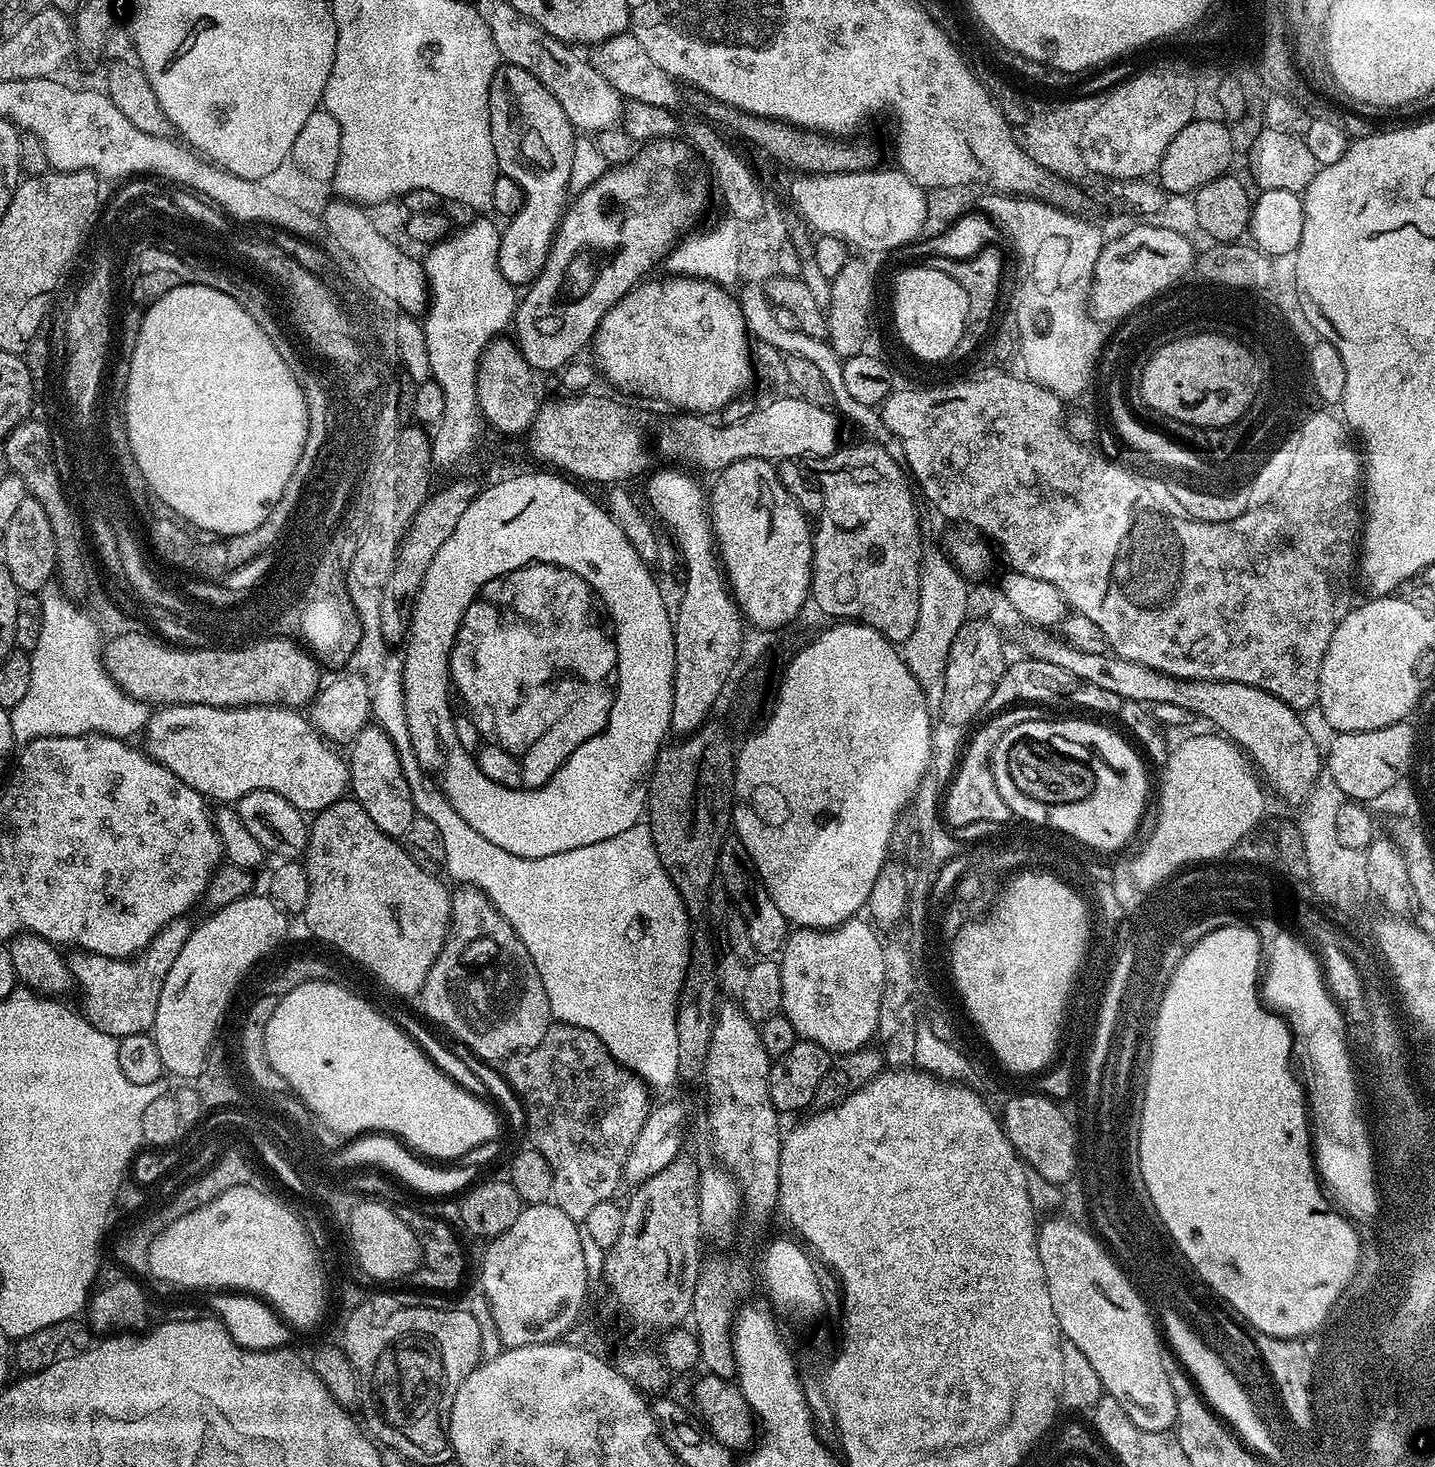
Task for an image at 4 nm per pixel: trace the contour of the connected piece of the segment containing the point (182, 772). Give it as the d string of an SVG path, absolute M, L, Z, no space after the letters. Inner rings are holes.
M170 704L160 706L148 717L148 727L142 733L142 739L144 739L145 744L143 744L143 747L152 759L157 760L162 766L166 766L174 774L178 774L178 778L182 778L182 782L186 782L186 786L198 790L209 801L222 800L218 802L235 802L241 800L246 794L250 794L254 790L274 790L274 794L282 794L282 798L286 798L286 802L290 802L299 812L315 814L326 810L334 802L345 799L346 793L350 788L348 761L341 753L340 756L336 753L339 752L337 745L333 744L331 740L325 740L323 734L313 726L311 719L305 713L303 716L302 713L304 712L297 710L295 707L285 707L283 704L246 705L241 708L219 708L214 705L202 704Z

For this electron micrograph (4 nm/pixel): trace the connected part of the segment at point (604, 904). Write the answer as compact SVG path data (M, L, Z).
M385 655L376 673L376 684L374 680L371 689L371 715L400 752L402 774L406 774L410 798L417 813L430 818L430 822L438 826L438 834L442 834L447 875L452 875L457 885L471 885L487 896L499 910L500 917L514 930L528 951L528 959L534 962L538 978L542 978L553 1021L598 1034L617 1064L643 1080L649 1089L676 1084L680 1049L676 1037L676 1003L688 969L690 913L658 858L647 823L630 826L630 830L622 830L622 834L614 834L606 842L577 844L574 850L562 850L562 854L533 860L518 858L518 854L510 854L502 850L502 846L486 842L486 838L482 838L482 834L478 834L478 830L469 826L466 818L450 806L443 790L422 770L418 758L412 753L410 730L406 724L403 659L399 655Z

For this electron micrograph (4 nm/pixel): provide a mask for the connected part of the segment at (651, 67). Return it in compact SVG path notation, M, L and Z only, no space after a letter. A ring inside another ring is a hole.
M625 30L619 36L609 39L607 42L593 47L590 52L590 59L594 70L606 78L616 90L618 90L625 101L645 103L649 106L658 106L675 109L675 104L681 103L680 84L676 78L671 76L650 54L646 54L642 42L632 35L631 31Z

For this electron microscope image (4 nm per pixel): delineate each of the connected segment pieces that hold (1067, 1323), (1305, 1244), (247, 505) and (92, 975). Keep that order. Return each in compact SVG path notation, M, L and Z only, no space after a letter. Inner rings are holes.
M1060 1216L1039 1225L1036 1249L1050 1294L1050 1306L1054 1306L1054 1318L1063 1339L1078 1346L1078 1350L1086 1354L1090 1366L1094 1366L1094 1374L1098 1374L1101 1389L1128 1409L1130 1422L1147 1432L1168 1432L1176 1422L1176 1406L1173 1387L1161 1363L1164 1350L1161 1333L1150 1322L1149 1308L1136 1285L1113 1259L1107 1247L1089 1232L1079 1228L1074 1221L1063 1220Z
M1228 928L1227 934L1205 937L1188 949L1185 953L1186 966L1181 966L1178 974L1178 982L1174 982L1174 988L1170 990L1170 998L1164 1000L1167 1006L1164 1012L1160 1012L1160 1032L1156 1032L1156 1060L1154 1062L1154 1082L1152 1083L1152 1098L1146 1110L1146 1176L1158 1191L1158 1198L1164 1204L1164 1216L1172 1216L1172 1222L1176 1222L1176 1232L1184 1240L1188 1240L1188 1252L1196 1256L1196 1262L1204 1264L1206 1272L1212 1272L1212 1280L1220 1280L1220 1288L1228 1288L1228 1296L1236 1296L1236 1304L1240 1309L1236 1311L1237 1317L1249 1329L1268 1336L1276 1336L1278 1339L1295 1340L1299 1337L1307 1337L1319 1333L1325 1327L1326 1321L1333 1315L1334 1309L1341 1303L1342 1297L1353 1285L1357 1272L1360 1269L1360 1232L1354 1227L1353 1221L1343 1211L1328 1208L1329 1197L1318 1179L1316 1165L1314 1163L1314 1140L1310 1135L1310 1112L1306 1107L1306 1093L1301 1081L1294 1075L1294 1053L1292 1051L1292 1034L1288 1025L1273 1014L1262 1003L1261 993L1258 991L1258 941L1250 934L1242 934L1237 928Z
M184 284L180 288L170 290L148 305L143 313L141 328L143 336L137 349L136 364L132 369L132 383L129 388L129 427L132 444L136 450L137 460L141 468L152 482L156 492L183 512L182 518L189 520L202 530L216 532L219 536L244 536L247 532L256 532L265 526L260 523L260 516L270 516L264 505L268 504L268 496L276 496L280 492L280 484L288 480L288 472L292 472L292 464L296 464L296 452L300 452L300 440L304 440L304 404L292 382L292 378L280 362L280 357L272 350L268 340L261 335L252 320L240 312L234 298L230 294L222 294L222 290L214 290L210 286L200 284Z
M79 950L73 951L73 956L67 957L66 963L68 969L72 971L72 978L75 987L80 988L80 1004L82 1015L98 1030L102 1030L106 1034L123 1038L125 1036L133 1036L139 1032L148 1034L152 1031L152 1023L144 1016L138 1016L138 1008L128 1014L128 978L136 978L136 986L138 986L138 974L142 974L142 966L136 966L138 956L133 956L127 960L115 960L109 956L99 956L93 952L81 952Z

